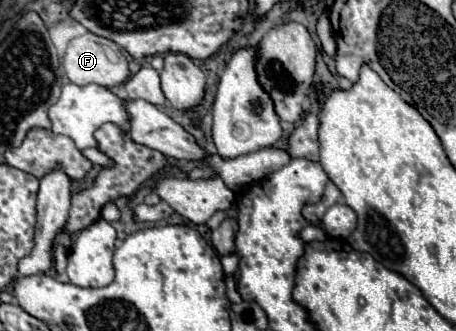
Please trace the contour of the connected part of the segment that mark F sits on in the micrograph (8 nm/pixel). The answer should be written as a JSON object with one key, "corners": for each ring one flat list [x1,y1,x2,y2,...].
{"corners":[[85,33,85,35,69,41,67,51,63,55,63,71,67,73,69,81,75,85,97,83,101,87,115,87,115,85,121,85,129,77,127,61,121,55,119,47,113,41,93,35,93,33]]}

